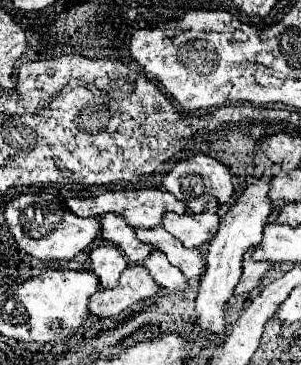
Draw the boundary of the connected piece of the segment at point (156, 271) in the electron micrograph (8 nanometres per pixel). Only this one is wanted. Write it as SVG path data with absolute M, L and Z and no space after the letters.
M153 251L149 255L149 259L145 259L143 263L147 267L147 271L153 275L153 279L167 291L183 291L187 289L187 279L185 275L167 261L167 257L161 251Z

